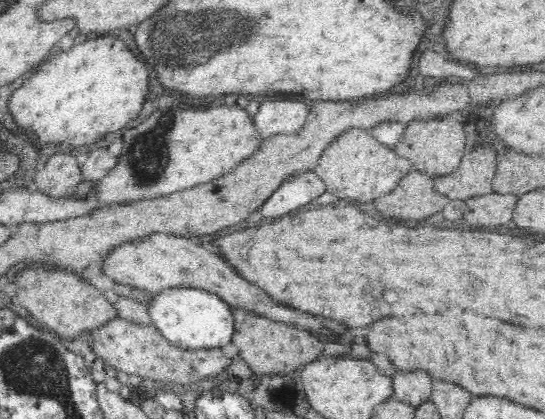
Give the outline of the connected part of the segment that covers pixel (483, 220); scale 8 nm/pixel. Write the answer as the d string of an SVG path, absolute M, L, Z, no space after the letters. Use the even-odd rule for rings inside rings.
M496 192L471 196L466 199L466 210L462 218L476 227L504 224L512 220L518 196L514 194L496 194Z

